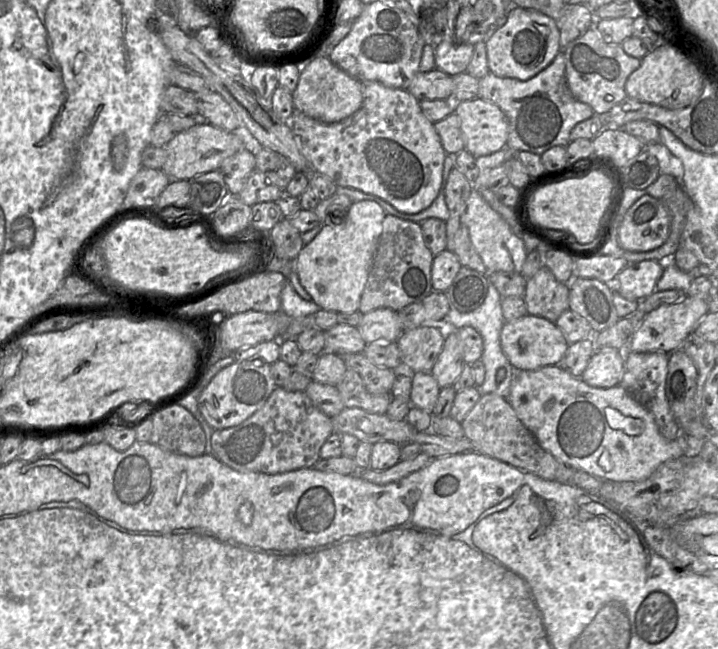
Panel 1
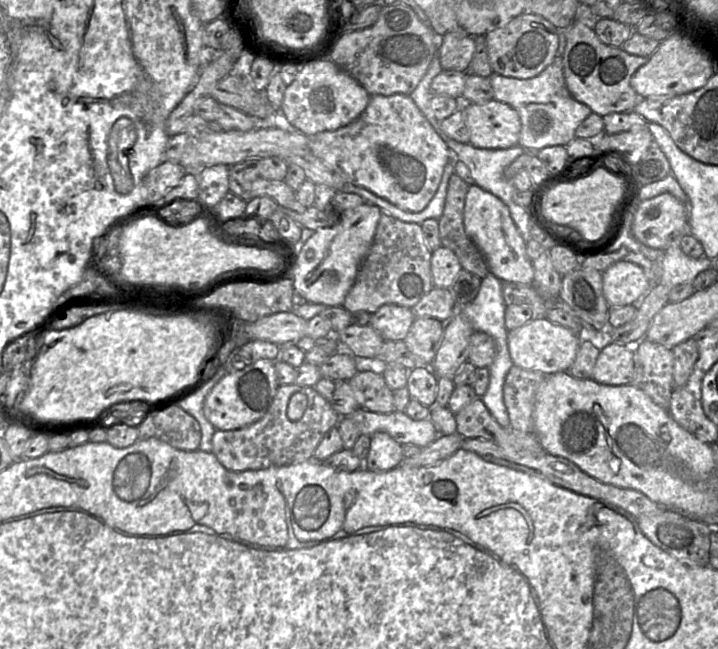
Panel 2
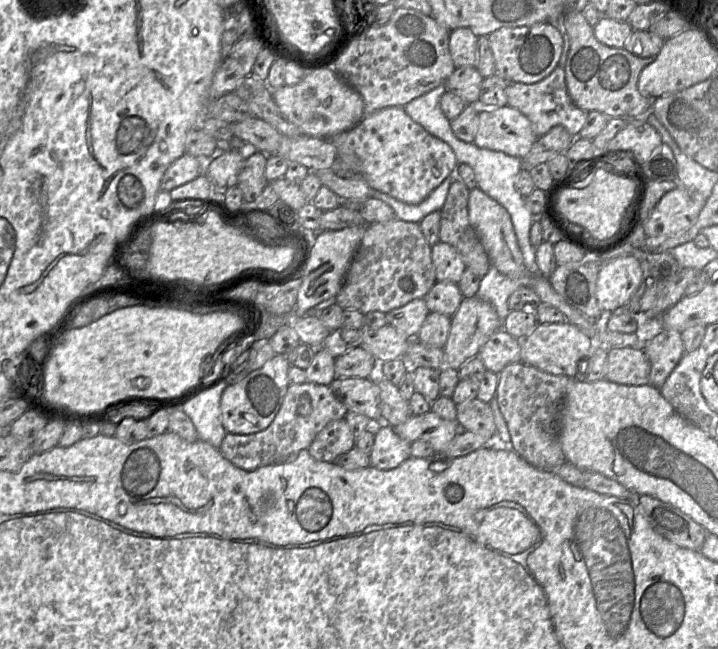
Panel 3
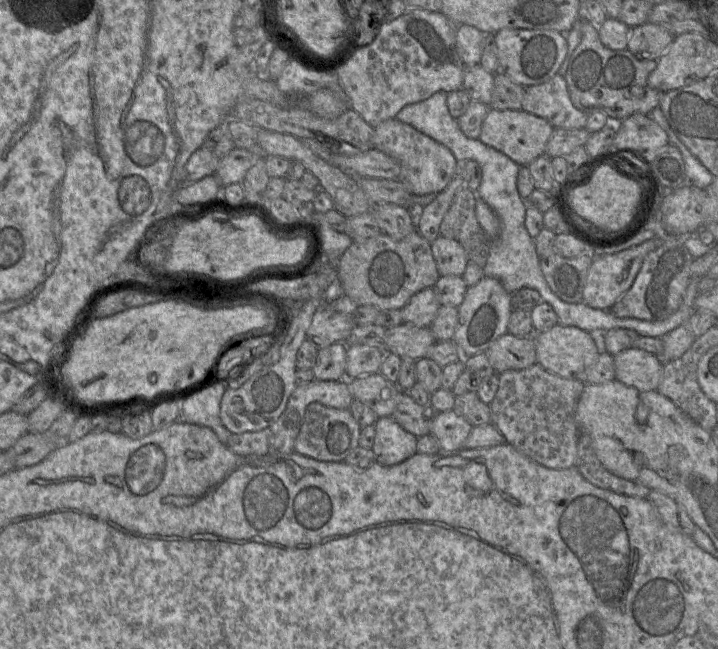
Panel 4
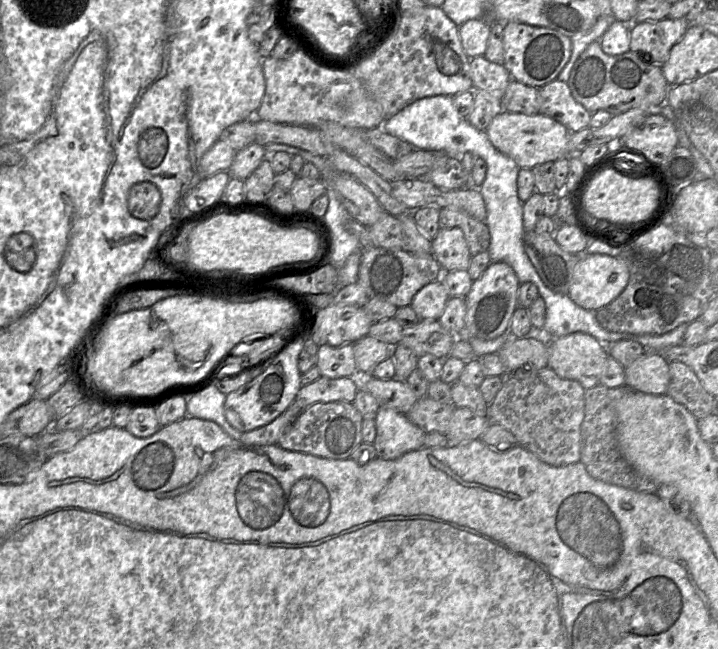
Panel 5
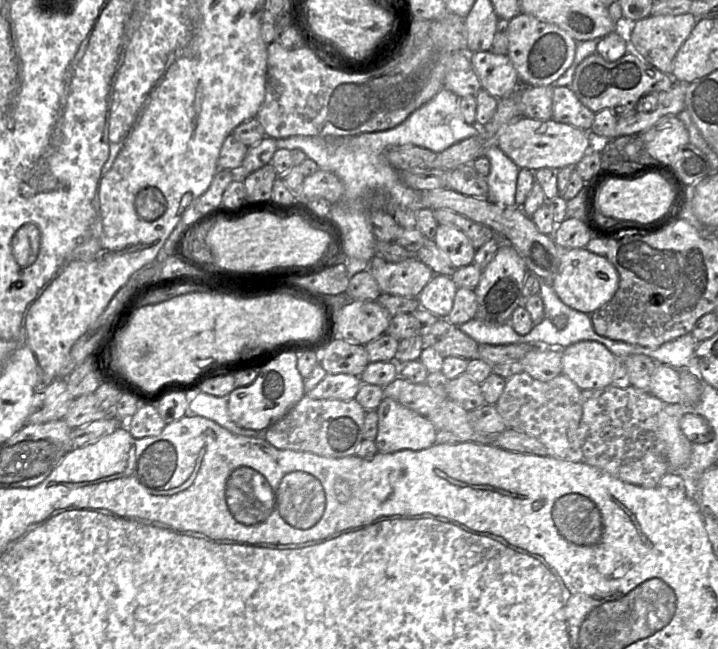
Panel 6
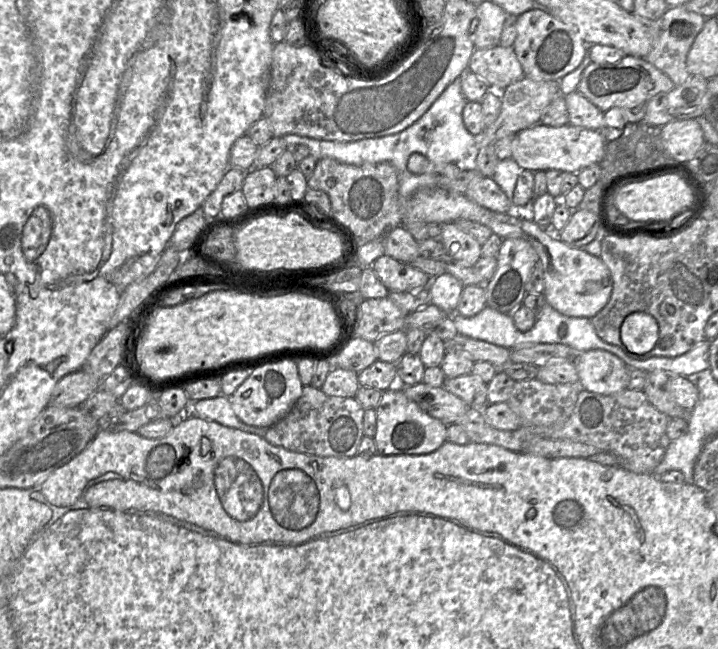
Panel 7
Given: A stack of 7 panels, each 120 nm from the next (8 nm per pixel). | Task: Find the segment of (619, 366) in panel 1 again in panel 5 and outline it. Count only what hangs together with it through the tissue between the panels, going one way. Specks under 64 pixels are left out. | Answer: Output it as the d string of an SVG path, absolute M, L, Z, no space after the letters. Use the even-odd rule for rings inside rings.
M646 351L624 369L625 385L642 393L664 395L670 383L669 362L658 352Z

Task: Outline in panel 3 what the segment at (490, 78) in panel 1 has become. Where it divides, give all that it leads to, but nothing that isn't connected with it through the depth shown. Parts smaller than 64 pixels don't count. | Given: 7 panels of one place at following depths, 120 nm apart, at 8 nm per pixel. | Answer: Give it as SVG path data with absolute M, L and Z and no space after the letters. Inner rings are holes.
M557 66L549 76L533 84L509 83L505 94L507 105L529 119L537 137L543 136L555 126L562 126L570 134L578 137L586 123L588 112L577 107L568 94L564 67Z

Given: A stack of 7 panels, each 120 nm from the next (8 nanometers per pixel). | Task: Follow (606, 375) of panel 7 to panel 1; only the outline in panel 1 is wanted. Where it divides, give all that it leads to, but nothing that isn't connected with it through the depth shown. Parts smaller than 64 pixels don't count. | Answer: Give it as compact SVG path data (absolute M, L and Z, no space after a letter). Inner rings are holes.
M530 314L505 322L501 330L500 344L514 369L522 371L556 365L564 357L569 347L563 333L555 323Z

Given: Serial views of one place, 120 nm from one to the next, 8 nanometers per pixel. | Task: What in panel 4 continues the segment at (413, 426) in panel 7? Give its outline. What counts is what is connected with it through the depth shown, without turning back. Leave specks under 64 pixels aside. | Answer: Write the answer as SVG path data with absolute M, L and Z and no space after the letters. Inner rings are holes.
M392 417L378 418L374 426L372 451L377 463L393 466L417 453L418 438L404 430Z

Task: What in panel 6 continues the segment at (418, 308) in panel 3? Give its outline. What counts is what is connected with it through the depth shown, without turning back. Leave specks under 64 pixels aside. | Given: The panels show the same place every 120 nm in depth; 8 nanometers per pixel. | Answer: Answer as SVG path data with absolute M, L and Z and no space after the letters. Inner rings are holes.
M435 274L417 297L421 308L446 319L450 313L458 287L451 276Z

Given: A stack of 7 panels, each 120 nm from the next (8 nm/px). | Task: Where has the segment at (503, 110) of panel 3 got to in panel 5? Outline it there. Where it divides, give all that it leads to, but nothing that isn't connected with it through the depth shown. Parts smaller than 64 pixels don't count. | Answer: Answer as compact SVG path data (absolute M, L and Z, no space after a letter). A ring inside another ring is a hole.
M502 110L494 116L485 132L493 146L512 158L520 168L532 169L539 164L570 156L568 141L571 132L561 123L543 114L525 115Z

